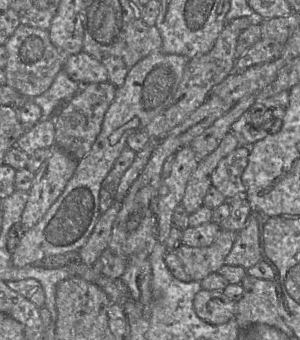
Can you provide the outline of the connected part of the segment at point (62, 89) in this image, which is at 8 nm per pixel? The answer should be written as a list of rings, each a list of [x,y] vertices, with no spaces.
[[[62,69],[56,75],[51,86],[32,100],[41,108],[43,117],[50,118],[54,116],[60,105],[76,94],[81,87],[82,84],[69,78]]]

